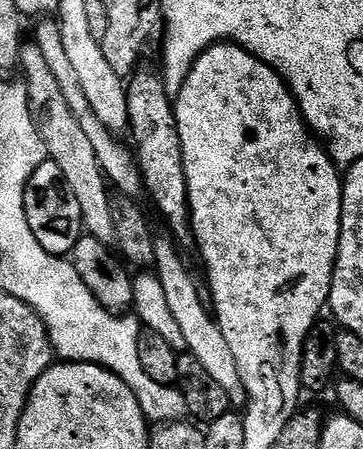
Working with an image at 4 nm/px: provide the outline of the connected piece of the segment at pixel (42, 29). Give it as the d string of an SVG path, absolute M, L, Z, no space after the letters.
M42 19L37 22L37 25L38 30L35 31L34 37L32 37L33 44L40 47L44 60L48 62L48 67L52 70L56 83L60 83L60 92L64 94L64 99L68 99L68 107L72 107L72 115L76 115L76 123L80 123L80 127L84 130L84 135L88 135L88 139L92 143L92 151L96 151L96 159L100 163L103 173L106 174L109 184L113 188L115 185L116 188L114 189L119 194L137 198L143 192L143 187L142 177L138 174L138 164L135 156L127 146L126 150L118 142L121 140L111 133L108 127L104 127L104 123L100 123L100 119L92 111L88 98L84 96L84 87L80 87L80 79L77 77L72 63L68 60L68 54L64 52L64 42L60 40L60 27L57 20Z

